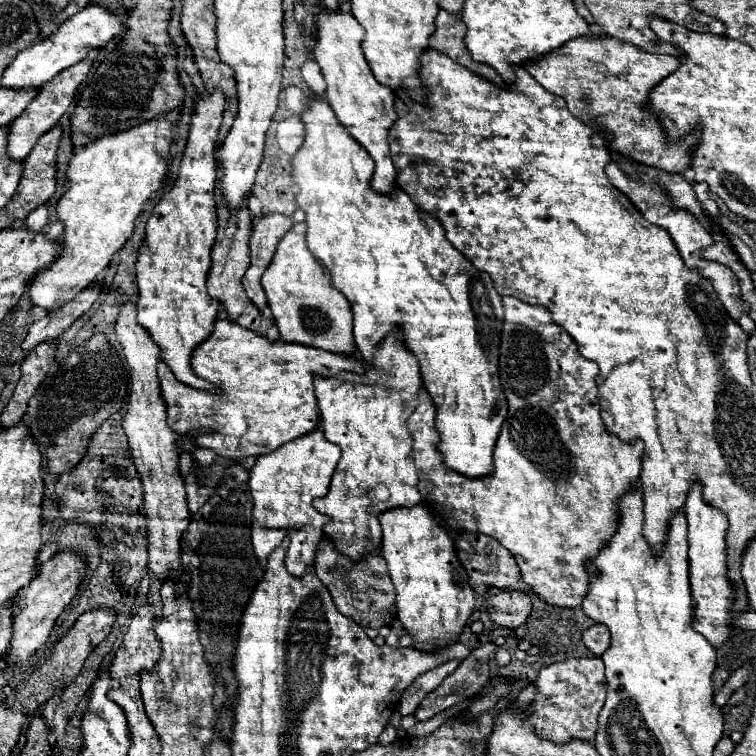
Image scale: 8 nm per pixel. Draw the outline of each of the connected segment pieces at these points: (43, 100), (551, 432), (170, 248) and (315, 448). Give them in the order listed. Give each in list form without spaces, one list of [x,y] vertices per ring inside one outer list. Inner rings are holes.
[[[94,55],[92,57],[86,57],[84,61],[80,61],[80,65],[74,65],[72,69],[64,69],[64,73],[58,73],[48,85],[44,85],[44,89],[40,89],[40,93],[34,97],[34,101],[22,111],[20,117],[16,117],[10,125],[8,125],[8,157],[12,161],[24,161],[28,157],[28,153],[32,151],[32,147],[36,145],[38,137],[46,131],[50,131],[58,119],[66,113],[66,109],[70,107],[72,99],[74,99],[74,93],[78,89],[78,85],[86,79],[88,71],[90,71],[90,65],[94,61]]]
[[[502,297],[504,329],[500,339],[500,383],[508,401],[508,415],[502,423],[494,447],[494,471],[484,477],[466,477],[444,465],[438,451],[440,433],[436,429],[436,405],[426,389],[418,391],[416,409],[406,427],[412,435],[414,463],[418,471],[418,491],[422,499],[438,511],[446,523],[468,533],[484,533],[498,539],[516,559],[522,579],[552,605],[576,607],[588,591],[584,563],[592,559],[608,537],[616,531],[618,499],[624,491],[638,487],[642,441],[622,441],[612,435],[600,417],[596,395],[598,365],[580,357],[578,345],[552,321],[542,305],[530,305],[516,297]]]
[[[220,89],[198,93],[190,119],[188,143],[180,163],[180,175],[174,187],[160,199],[146,223],[146,235],[138,249],[136,281],[138,281],[138,323],[148,329],[160,345],[164,361],[176,379],[190,387],[216,391],[214,385],[196,377],[190,367],[192,349],[204,341],[218,317],[220,303],[206,293],[206,275],[210,269],[210,249],[216,239],[216,207],[214,181],[216,161],[214,147],[222,125],[224,95]]]
[[[320,425],[310,433],[302,435],[300,439],[288,441],[276,451],[260,455],[256,459],[254,467],[250,469],[248,487],[253,497],[252,545],[262,565],[266,565],[268,555],[281,544],[284,539],[283,531],[290,535],[290,545],[284,561],[288,573],[302,577],[302,573],[312,565],[316,541],[320,541],[322,527],[328,523],[328,517],[314,509],[312,499],[328,493],[330,479],[338,459],[340,447],[324,437]],[[277,529],[281,530],[280,533],[275,533]]]

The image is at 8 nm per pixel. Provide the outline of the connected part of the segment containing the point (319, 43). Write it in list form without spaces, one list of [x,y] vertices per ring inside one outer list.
[[[340,7],[336,11],[322,9],[314,19],[314,27],[314,59],[320,65],[326,81],[326,101],[334,109],[338,121],[374,159],[376,171],[372,177],[372,189],[388,193],[396,183],[396,169],[392,165],[390,149],[386,143],[390,123],[392,119],[396,119],[394,93],[390,87],[378,83],[372,75],[368,61],[360,49],[360,41],[364,39],[364,27],[356,21],[352,13],[346,13]]]

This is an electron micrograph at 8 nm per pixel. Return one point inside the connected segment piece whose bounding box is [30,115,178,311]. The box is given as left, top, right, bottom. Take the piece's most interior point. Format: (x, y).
(108, 181)

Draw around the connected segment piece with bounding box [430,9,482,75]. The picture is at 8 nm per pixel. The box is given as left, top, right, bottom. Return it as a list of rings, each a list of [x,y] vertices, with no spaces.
[[[440,9],[438,17],[436,17],[436,31],[430,35],[432,49],[446,53],[456,63],[460,63],[466,69],[482,75],[480,63],[478,63],[478,67],[474,67],[476,63],[472,61],[468,49],[464,49],[464,41],[462,39],[464,39],[464,23],[460,21],[460,17]]]

